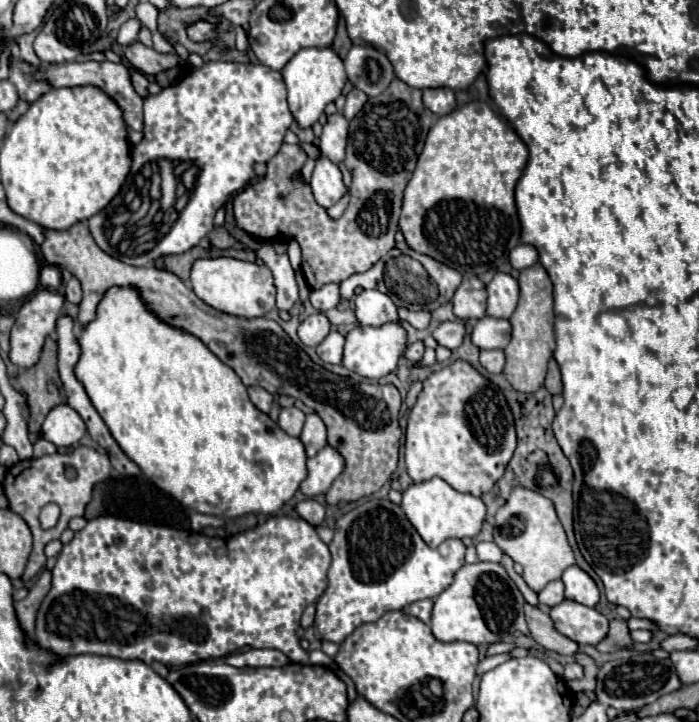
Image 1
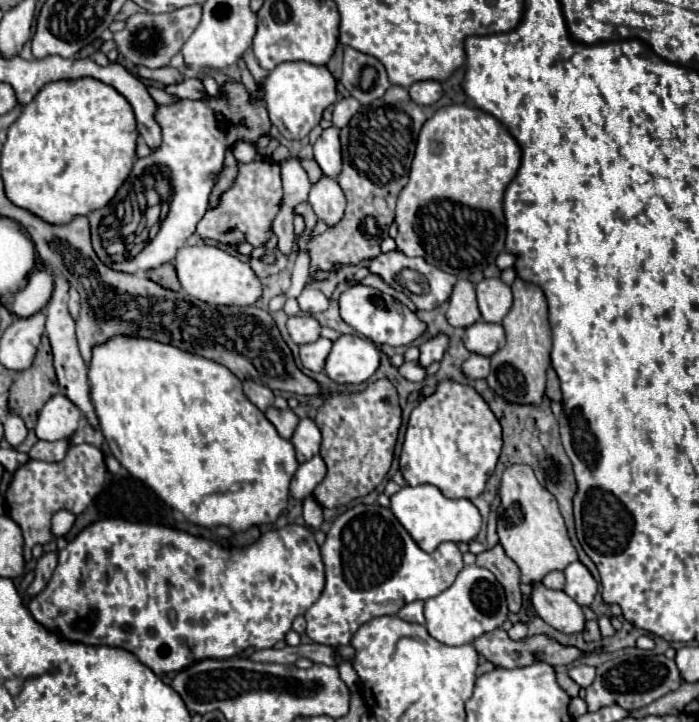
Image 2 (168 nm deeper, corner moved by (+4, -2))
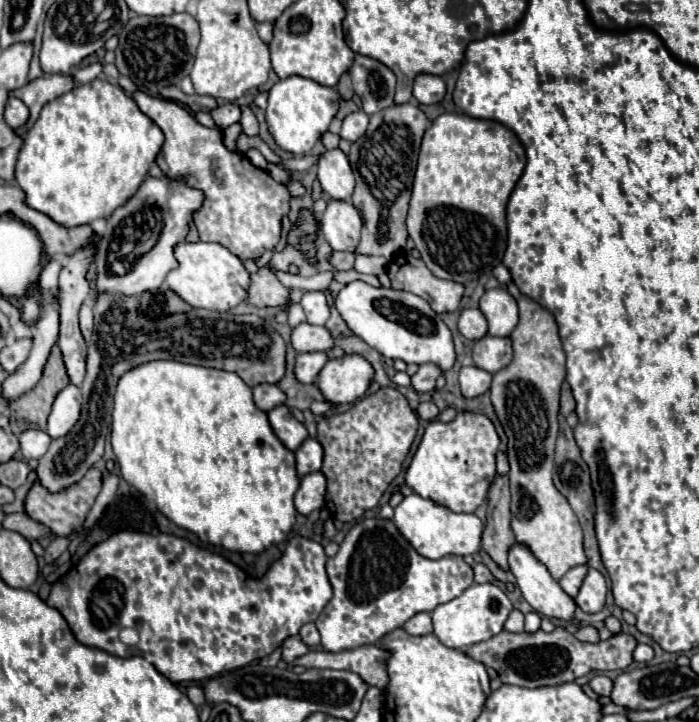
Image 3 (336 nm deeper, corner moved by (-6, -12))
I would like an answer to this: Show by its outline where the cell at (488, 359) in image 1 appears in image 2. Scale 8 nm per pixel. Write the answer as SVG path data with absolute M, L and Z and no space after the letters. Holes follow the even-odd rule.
M471 354L471 356L465 360L463 370L465 370L465 374L471 376L471 378L487 378L487 374L489 374L489 366L491 366L491 362L489 362L487 356Z

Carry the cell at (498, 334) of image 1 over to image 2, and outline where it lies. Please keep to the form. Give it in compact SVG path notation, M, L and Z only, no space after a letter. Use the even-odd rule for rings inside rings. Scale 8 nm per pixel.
M479 320L465 330L463 342L469 352L491 356L499 348L505 346L505 330L501 324L489 324L489 322Z

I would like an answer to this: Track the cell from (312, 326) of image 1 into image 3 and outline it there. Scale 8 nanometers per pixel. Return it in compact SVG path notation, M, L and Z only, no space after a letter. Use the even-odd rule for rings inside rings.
M303 322L293 328L291 344L295 352L327 352L335 346L335 340L325 326L313 326Z

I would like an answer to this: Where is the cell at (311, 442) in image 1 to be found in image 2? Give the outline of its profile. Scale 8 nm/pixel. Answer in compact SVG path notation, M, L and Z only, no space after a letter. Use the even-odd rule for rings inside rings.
M303 418L299 422L299 426L295 428L295 434L293 434L291 442L293 442L295 450L297 450L297 460L303 464L305 460L319 454L321 432L319 432L317 424L311 418Z

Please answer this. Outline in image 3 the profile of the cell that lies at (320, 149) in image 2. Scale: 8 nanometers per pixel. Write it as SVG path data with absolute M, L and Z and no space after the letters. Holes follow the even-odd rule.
M327 150L319 160L319 182L331 200L347 202L355 190L355 178L341 150Z

